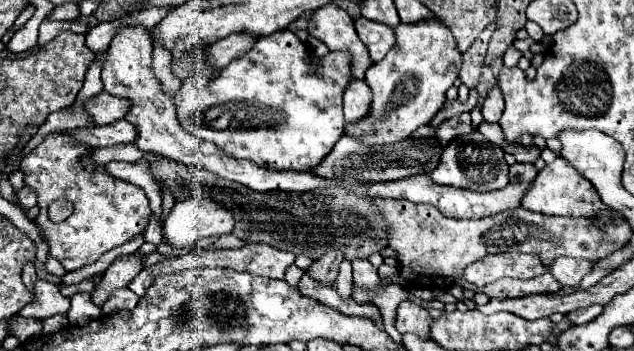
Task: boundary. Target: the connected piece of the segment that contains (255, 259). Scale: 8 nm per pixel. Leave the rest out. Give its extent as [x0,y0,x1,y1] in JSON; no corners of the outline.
[128,243,294,297]

